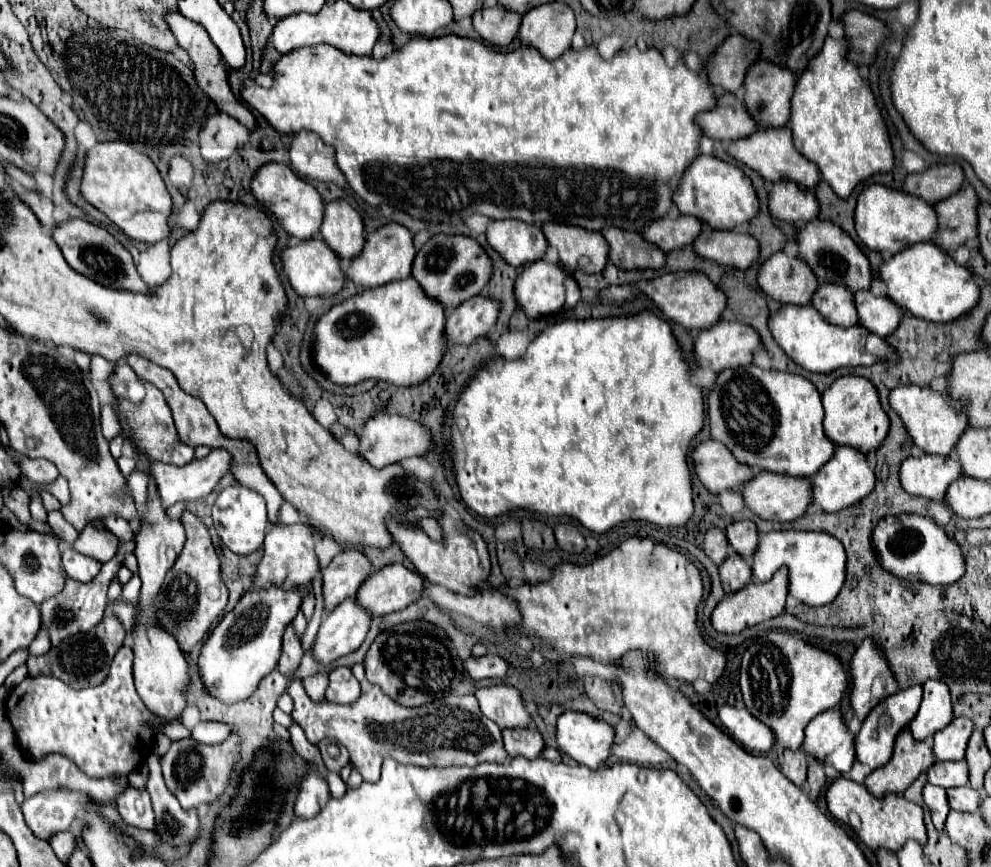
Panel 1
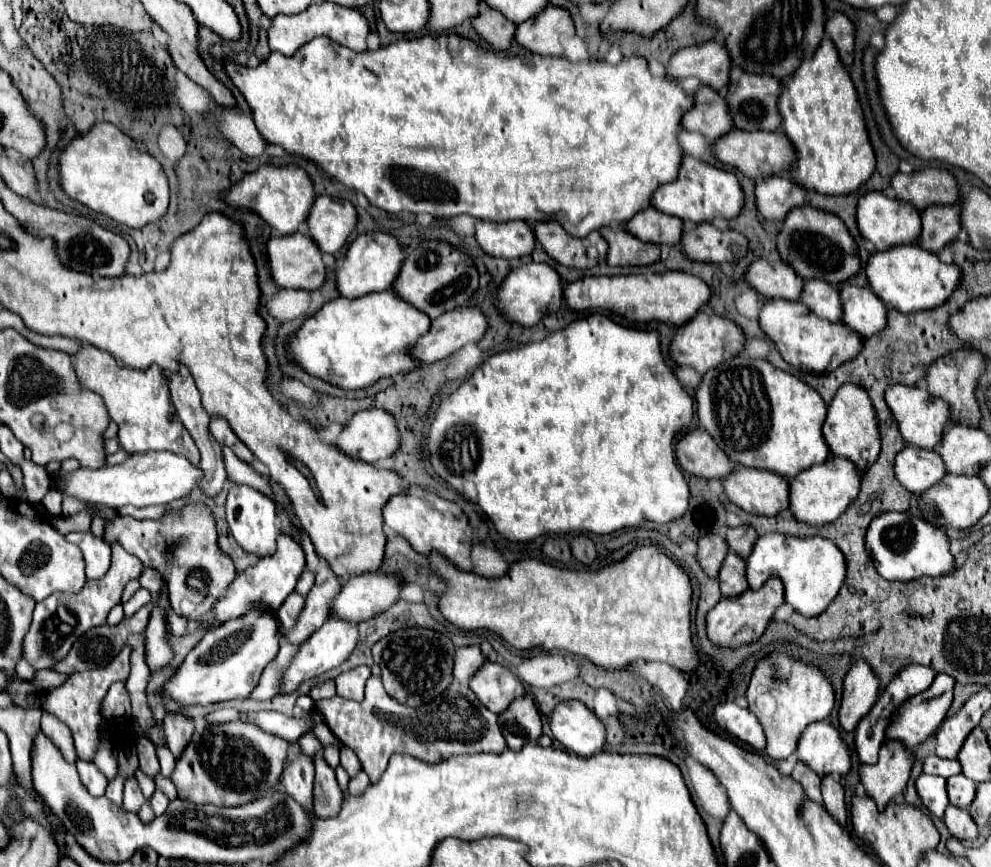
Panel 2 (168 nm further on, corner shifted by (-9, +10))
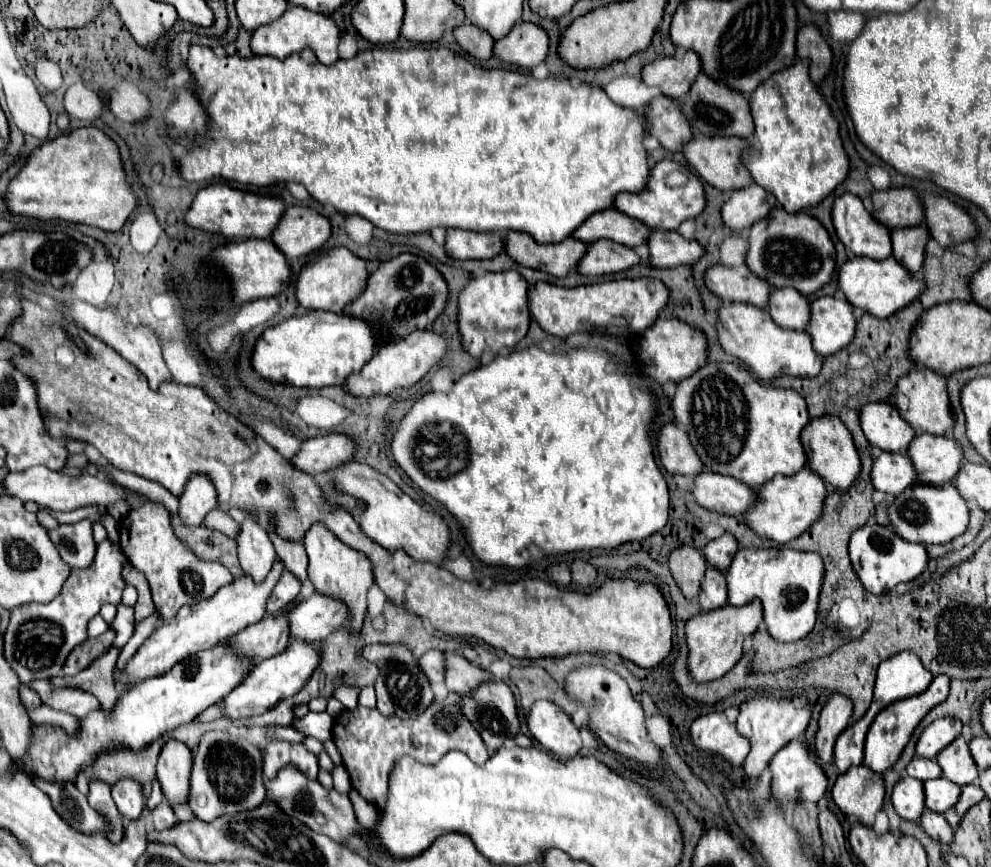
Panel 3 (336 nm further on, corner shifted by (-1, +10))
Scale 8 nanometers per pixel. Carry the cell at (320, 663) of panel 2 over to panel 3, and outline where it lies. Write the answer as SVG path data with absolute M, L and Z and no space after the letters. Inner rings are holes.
M292 641L286 651L278 653L276 657L264 659L248 673L248 677L234 689L230 691L222 703L226 705L226 715L230 719L240 719L240 717L250 717L250 715L260 715L274 705L278 705L282 699L288 699L296 695L308 677L312 677L312 669L320 665L320 643L316 645L306 645L306 641Z

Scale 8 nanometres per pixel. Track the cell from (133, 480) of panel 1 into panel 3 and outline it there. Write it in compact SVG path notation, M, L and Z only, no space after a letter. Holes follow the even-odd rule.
M32 467L22 473L8 473L4 479L4 487L6 487L6 495L10 497L18 497L22 501L36 501L42 507L52 507L58 511L74 511L78 507L88 507L88 505L106 509L108 505L126 499L130 493L124 485L108 477L100 477L100 475L92 477L88 473L72 477L62 471L52 471L48 467Z

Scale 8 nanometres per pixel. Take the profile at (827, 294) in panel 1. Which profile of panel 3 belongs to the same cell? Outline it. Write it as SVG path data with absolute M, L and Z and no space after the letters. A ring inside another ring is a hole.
M784 287L772 291L768 311L778 325L794 331L804 331L808 327L808 317L810 317L808 305L810 305L808 297L796 293L796 289L792 287Z

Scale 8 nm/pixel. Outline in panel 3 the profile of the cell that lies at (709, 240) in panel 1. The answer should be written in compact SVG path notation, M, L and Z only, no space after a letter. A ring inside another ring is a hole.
M654 229L648 239L648 247L652 267L694 265L704 255L704 245L696 239L684 239L678 231L666 229Z

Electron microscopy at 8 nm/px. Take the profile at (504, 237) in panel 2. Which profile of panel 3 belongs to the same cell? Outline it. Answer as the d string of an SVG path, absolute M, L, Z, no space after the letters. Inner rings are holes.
M448 229L446 253L454 259L492 259L504 253L504 235Z

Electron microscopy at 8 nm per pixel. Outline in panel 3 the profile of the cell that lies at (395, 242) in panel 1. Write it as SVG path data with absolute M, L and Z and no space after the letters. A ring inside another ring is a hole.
M334 247L316 257L316 261L308 263L296 283L296 299L302 309L322 309L342 313L344 305L360 293L360 285L364 285L364 277L368 277L368 261L356 257L346 247Z

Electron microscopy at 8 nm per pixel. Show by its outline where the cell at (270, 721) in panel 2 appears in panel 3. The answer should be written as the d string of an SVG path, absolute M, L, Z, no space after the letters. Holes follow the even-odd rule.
M310 711L306 717L294 719L290 727L296 729L298 733L302 733L306 737L314 737L318 741L326 741L332 737L332 717L328 713Z

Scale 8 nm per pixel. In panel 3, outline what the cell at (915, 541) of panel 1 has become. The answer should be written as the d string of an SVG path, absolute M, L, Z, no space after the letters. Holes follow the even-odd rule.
M866 523L856 529L850 537L850 559L856 575L864 583L864 587L876 595L894 589L902 581L916 579L928 567L928 551L924 545L902 541L892 533L892 527L884 527L878 523Z

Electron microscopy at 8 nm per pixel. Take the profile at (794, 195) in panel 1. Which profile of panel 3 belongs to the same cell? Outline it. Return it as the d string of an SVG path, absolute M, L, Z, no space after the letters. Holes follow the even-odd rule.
M752 183L726 195L726 203L722 205L722 219L734 231L748 231L756 221L768 217L774 205L776 197L772 197L766 189L760 189L760 185Z

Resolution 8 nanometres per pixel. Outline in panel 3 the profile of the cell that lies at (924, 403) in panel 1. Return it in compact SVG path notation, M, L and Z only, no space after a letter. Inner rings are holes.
M888 401L866 403L860 411L860 425L868 441L882 451L906 453L912 437L916 435Z

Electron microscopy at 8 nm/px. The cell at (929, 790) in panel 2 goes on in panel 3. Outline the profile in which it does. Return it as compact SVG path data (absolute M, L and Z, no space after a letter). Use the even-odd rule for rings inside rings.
M914 777L900 779L892 791L892 803L900 817L920 821L920 813L924 813L924 783Z

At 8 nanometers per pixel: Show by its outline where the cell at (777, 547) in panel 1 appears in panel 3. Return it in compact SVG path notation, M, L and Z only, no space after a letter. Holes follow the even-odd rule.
M740 547L734 555L728 579L728 603L746 605L752 599L760 599L764 607L764 621L768 631L778 641L796 641L806 637L816 621L820 585L824 583L824 561L818 553L796 551L796 549L760 549L760 547Z

